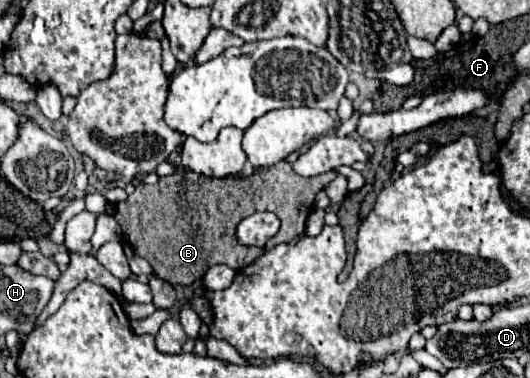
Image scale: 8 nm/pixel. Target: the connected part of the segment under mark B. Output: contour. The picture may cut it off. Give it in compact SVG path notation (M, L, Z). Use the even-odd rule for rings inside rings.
M282 160L282 162L278 162L278 164L274 164L274 166L270 166L270 168L256 168L256 170L250 170L250 172L246 174L246 176L228 176L228 178L212 178L212 180L208 180L208 178L204 178L204 176L200 176L200 174L196 174L196 172L192 172L192 170L184 170L184 168L180 168L180 172L178 172L178 174L172 174L172 176L164 176L164 178L160 178L160 182L158 182L158 184L154 184L154 186L150 186L150 184L146 184L146 186L136 186L136 190L134 190L134 192L132 192L132 194L128 196L128 200L124 200L124 202L118 202L118 204L116 204L116 212L114 212L114 218L116 218L116 222L118 222L118 224L120 224L120 228L122 228L122 234L124 234L124 240L126 240L126 242L128 242L130 246L134 246L134 250L136 250L136 254L138 254L140 258L144 258L144 260L148 260L148 262L150 262L150 266L154 268L154 274L156 274L158 278L162 278L162 280L166 280L166 282L170 282L170 284L182 284L182 286L186 286L186 284L194 284L194 282L198 282L198 280L202 280L202 276L206 274L206 270L208 270L210 266L214 266L214 264L226 264L226 266L230 266L230 268L234 268L234 270L240 270L240 268L244 268L244 266L248 266L248 264L252 264L252 262L254 262L254 260L256 260L256 258L258 258L258 256L260 256L260 254L262 254L264 250L268 250L268 248L274 248L274 246L276 246L276 244L280 244L280 242L292 242L294 238L300 238L300 236L304 234L304 228L306 228L306 226L304 226L304 222L306 222L306 218L308 218L308 214L310 214L310 212L312 212L312 208L314 208L314 196L316 196L316 194L318 194L318 192L320 192L320 190L322 190L322 188L324 188L324 186L326 186L328 182L332 182L332 180L334 180L336 176L338 176L338 172L336 172L336 170L330 170L330 172L324 172L324 174L318 174L318 176L310 176L310 178L304 178L304 176L298 176L298 174L296 174L296 172L292 170L292 164L290 164L290 162L286 162L286 160ZM256 210L268 210L268 212L274 212L274 214L276 214L276 216L280 218L280 222L282 222L282 226L280 226L280 230L278 230L278 234L276 234L276 236L274 236L272 240L268 240L268 242L266 242L266 248L264 248L264 250L262 250L262 248L258 248L255 246L248 247L242 244L238 244L238 242L236 242L236 238L234 238L234 230L236 230L236 226L240 224L240 220L244 220L246 216L250 216L250 214L254 214Z

